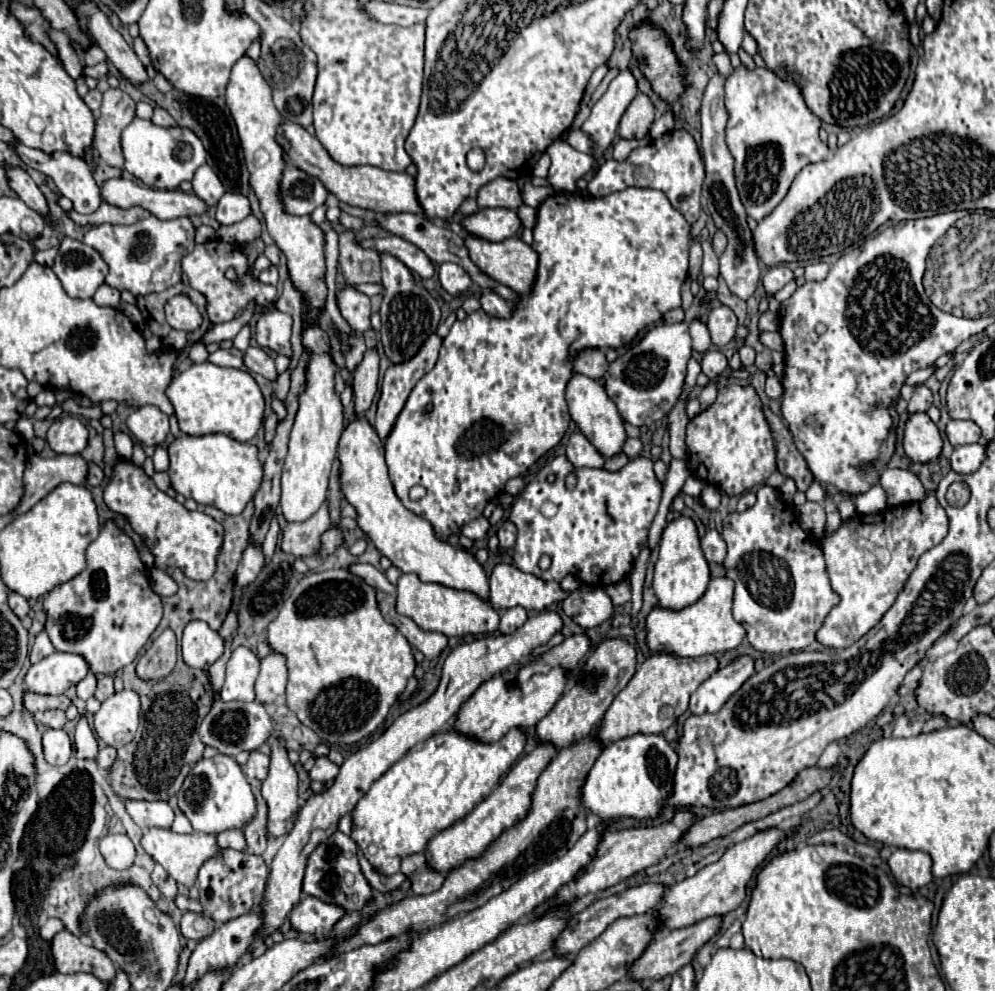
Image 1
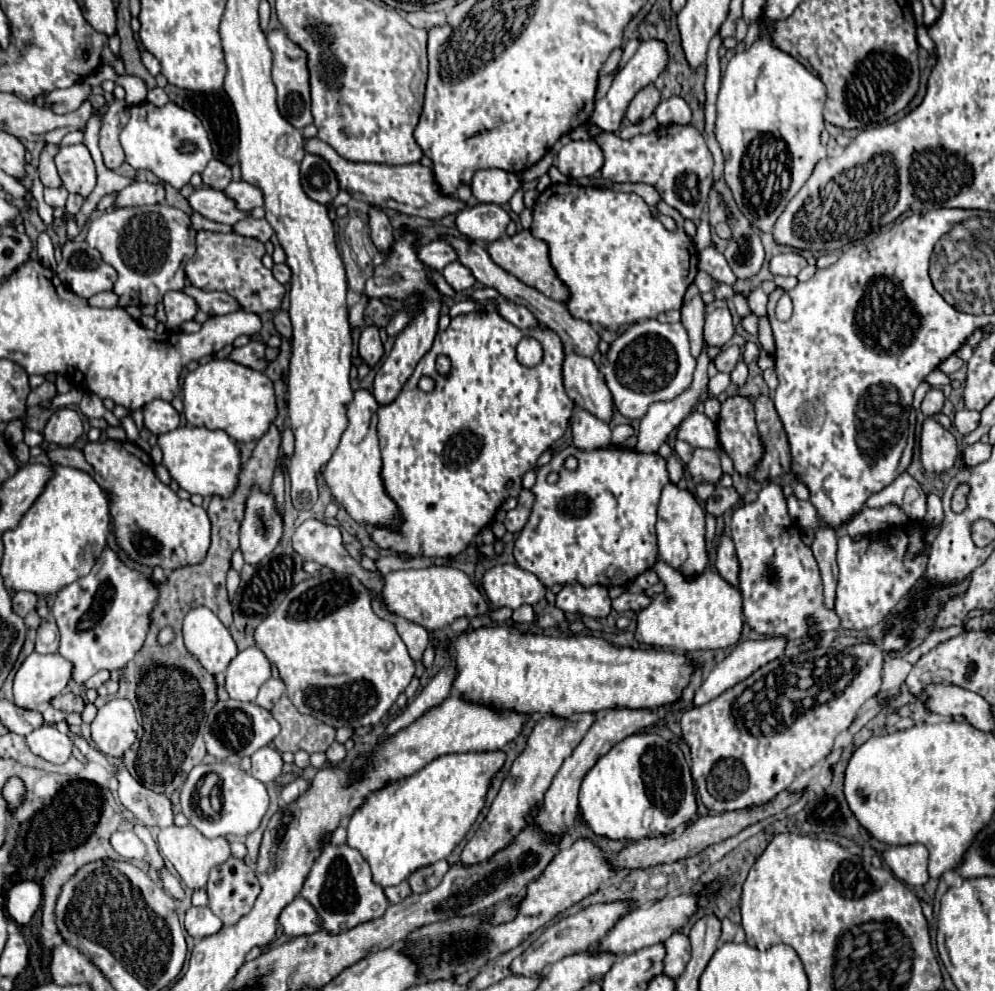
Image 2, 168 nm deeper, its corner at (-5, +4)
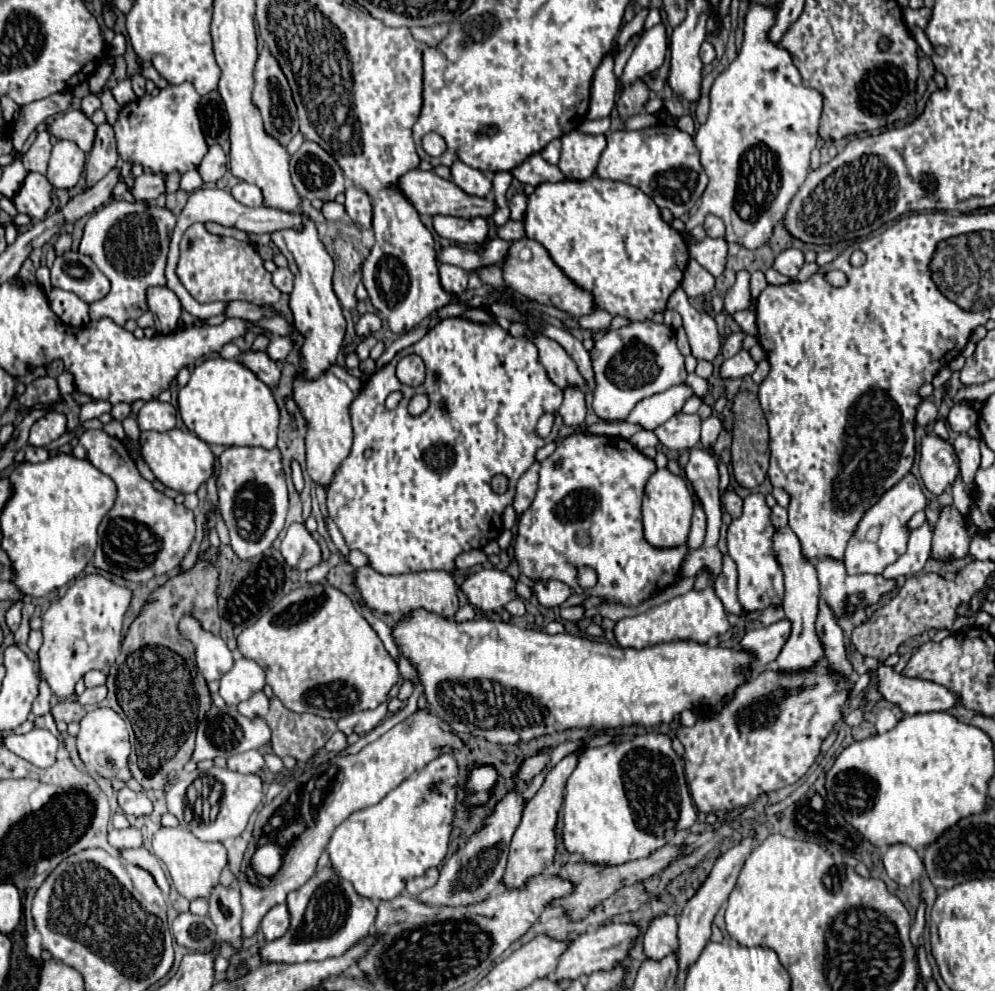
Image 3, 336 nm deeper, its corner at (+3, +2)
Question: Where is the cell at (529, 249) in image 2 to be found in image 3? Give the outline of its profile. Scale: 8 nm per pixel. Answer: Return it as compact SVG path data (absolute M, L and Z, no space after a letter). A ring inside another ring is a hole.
M519 239L519 241L513 241L511 247L509 247L509 253L501 265L503 269L503 279L505 283L515 289L517 293L521 293L523 297L527 299L533 299L533 301L539 301L543 305L555 305L557 309L563 309L567 311L569 315L573 317L579 317L579 315L585 315L585 313L591 313L595 307L593 307L593 295L579 289L569 277L565 277L565 273L551 261L547 249L533 241L533 239ZM529 247L531 249L531 259L529 261L523 261L521 259L521 251Z

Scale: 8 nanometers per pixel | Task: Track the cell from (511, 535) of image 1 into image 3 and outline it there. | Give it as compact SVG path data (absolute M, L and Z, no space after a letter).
M535 461L517 483L517 493L515 493L515 501L513 501L517 515L521 515L525 509L529 509L529 505L535 497L535 491L537 491L537 477L539 477L539 463Z

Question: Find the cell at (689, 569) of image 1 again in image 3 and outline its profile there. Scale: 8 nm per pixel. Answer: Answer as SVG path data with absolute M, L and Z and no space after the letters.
M657 469L645 487L643 497L643 525L645 525L645 539L657 549L671 549L681 547L687 543L689 525L693 515L693 495L683 477L671 475L667 469Z

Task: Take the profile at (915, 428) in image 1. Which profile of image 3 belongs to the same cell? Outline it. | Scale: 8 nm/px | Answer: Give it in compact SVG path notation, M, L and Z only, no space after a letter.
M925 435L921 439L921 461L919 471L925 487L939 495L951 487L953 479L959 475L959 459L953 447L937 435Z

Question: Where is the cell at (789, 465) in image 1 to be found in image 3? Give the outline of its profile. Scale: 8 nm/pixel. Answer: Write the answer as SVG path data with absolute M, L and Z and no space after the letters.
M741 391L735 397L735 419L733 419L733 445L731 445L731 455L735 463L735 481L745 487L745 489L757 489L765 479L767 479L767 469L769 469L769 427L767 419L763 415L763 409L759 405L757 395L749 391Z

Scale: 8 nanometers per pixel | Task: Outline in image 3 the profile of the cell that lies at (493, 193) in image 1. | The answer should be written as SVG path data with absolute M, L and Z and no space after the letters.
M455 161L451 165L451 177L457 187L461 187L465 193L475 197L487 197L493 189L493 173L489 171L477 171L463 161Z

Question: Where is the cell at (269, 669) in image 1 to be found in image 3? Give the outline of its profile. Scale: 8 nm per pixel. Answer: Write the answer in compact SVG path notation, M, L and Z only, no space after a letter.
M257 691L253 697L239 703L239 713L245 717L265 717L267 711L269 711L269 699L263 691Z

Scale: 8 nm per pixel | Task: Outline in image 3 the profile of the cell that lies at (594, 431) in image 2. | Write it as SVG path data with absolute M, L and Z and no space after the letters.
M567 387L563 393L565 393L565 399L559 409L559 415L563 417L565 425L579 427L585 421L585 397L575 387Z

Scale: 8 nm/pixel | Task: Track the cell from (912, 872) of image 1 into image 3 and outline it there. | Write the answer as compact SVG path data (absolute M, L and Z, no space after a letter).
M891 845L883 853L883 865L887 875L899 885L911 885L923 873L921 855L909 845Z

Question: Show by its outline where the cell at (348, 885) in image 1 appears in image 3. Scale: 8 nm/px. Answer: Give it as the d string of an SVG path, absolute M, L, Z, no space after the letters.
M331 865L319 869L303 887L287 895L287 907L291 913L289 931L267 943L261 949L261 959L269 963L305 963L323 961L327 957L339 957L359 939L367 937L373 929L377 907L371 899L361 897L349 881L337 877Z

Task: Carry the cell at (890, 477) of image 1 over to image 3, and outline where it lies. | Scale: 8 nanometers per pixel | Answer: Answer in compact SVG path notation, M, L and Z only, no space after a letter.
M925 521L919 529L911 531L905 555L901 555L893 565L887 567L883 571L883 577L897 579L897 577L919 573L929 559L929 551L931 551L931 525L929 521Z

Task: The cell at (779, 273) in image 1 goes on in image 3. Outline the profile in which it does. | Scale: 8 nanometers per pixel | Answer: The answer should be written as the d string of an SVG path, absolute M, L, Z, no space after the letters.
M785 249L773 261L773 269L789 279L793 279L801 267L803 267L803 253L799 249Z

